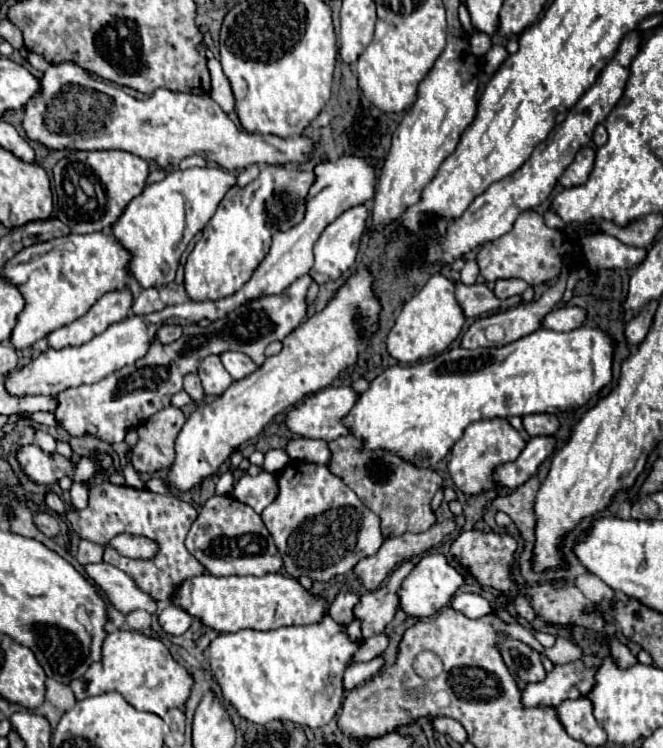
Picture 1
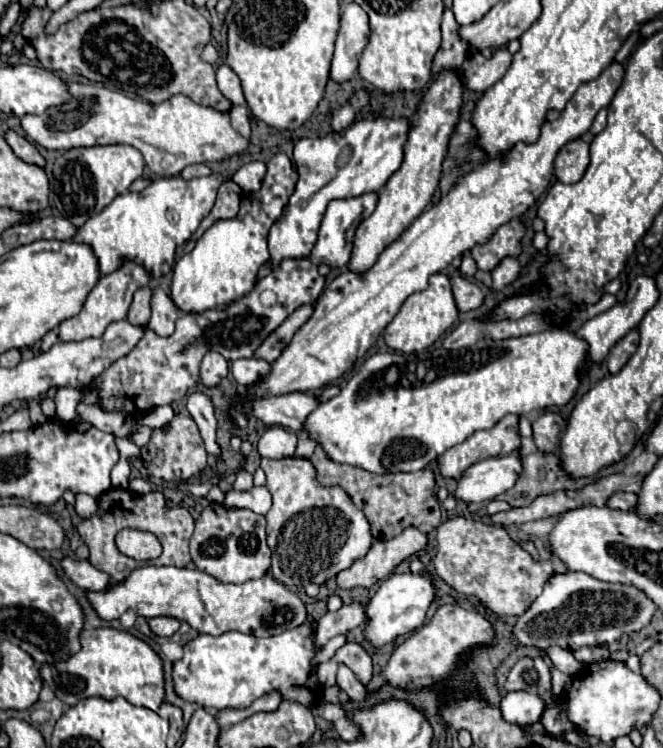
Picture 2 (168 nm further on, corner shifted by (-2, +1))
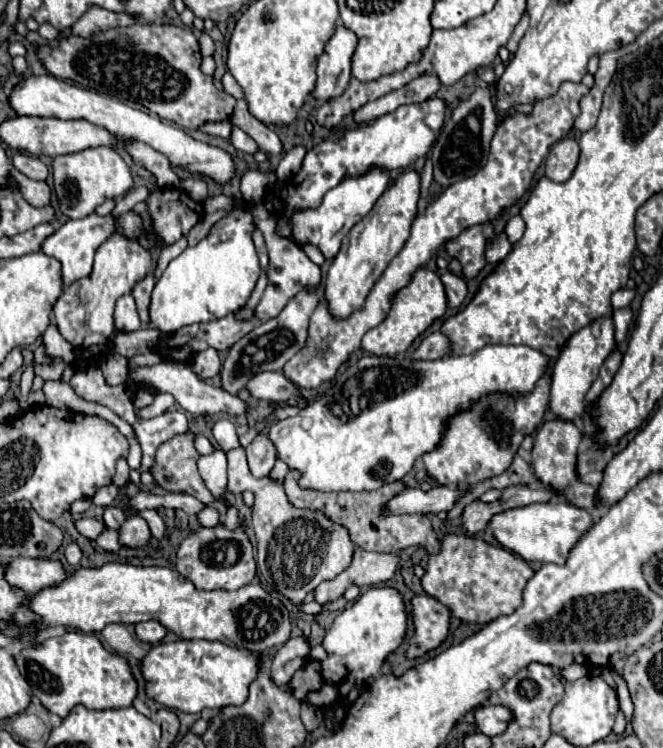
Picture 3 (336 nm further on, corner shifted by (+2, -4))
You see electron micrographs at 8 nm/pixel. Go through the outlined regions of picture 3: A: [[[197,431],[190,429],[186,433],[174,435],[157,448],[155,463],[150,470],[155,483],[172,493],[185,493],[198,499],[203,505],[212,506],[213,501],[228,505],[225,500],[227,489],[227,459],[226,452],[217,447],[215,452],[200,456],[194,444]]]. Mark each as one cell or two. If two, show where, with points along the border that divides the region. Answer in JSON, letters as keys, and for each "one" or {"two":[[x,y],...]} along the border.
{"A":{"two":[[199,455],[196,460],[199,476],[215,499]]}}

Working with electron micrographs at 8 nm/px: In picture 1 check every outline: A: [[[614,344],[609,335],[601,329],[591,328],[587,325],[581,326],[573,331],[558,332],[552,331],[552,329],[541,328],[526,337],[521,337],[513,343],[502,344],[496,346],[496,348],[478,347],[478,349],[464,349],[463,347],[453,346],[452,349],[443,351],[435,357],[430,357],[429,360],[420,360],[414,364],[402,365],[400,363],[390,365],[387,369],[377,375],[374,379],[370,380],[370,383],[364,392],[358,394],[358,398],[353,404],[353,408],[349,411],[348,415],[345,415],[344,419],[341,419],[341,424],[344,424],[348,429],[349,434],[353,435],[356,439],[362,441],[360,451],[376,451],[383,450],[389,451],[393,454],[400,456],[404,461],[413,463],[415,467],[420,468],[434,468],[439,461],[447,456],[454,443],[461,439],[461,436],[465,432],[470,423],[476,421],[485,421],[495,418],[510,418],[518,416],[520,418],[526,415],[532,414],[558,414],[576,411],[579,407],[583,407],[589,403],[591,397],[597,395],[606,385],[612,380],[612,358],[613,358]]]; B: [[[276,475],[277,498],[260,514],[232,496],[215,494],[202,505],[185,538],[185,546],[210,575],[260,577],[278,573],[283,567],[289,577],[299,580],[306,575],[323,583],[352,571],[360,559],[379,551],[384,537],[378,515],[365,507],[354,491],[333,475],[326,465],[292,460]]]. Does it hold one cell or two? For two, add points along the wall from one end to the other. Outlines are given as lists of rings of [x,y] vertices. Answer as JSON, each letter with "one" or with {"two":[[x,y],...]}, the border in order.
{"A":"one","B":{"two":[[260,514],[264,526],[281,555],[283,566]]}}

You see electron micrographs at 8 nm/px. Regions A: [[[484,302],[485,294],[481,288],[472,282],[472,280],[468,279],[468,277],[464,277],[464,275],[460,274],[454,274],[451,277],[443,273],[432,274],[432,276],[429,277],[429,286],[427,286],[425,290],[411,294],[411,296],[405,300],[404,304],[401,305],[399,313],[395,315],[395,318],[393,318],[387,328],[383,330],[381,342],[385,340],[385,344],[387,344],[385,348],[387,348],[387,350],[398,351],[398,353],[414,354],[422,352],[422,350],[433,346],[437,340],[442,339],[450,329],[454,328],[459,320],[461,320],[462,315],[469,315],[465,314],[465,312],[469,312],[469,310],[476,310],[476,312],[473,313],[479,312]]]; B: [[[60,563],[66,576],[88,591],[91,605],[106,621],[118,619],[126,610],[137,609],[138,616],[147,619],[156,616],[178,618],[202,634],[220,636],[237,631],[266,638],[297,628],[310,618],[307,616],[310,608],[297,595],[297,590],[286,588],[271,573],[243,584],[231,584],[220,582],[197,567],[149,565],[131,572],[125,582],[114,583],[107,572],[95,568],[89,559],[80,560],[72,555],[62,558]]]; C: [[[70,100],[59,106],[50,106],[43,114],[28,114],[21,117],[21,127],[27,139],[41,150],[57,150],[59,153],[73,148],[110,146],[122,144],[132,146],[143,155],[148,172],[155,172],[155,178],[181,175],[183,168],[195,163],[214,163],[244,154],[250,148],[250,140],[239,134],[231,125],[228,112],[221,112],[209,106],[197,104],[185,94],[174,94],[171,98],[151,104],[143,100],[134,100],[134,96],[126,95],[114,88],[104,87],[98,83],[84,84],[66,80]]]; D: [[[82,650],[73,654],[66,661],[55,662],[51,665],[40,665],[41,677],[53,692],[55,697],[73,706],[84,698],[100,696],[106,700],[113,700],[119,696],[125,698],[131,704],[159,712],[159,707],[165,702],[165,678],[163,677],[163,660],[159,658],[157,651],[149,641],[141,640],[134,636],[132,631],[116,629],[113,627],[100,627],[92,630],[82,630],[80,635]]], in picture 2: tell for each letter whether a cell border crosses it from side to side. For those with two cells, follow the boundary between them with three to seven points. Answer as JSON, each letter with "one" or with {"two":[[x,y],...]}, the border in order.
{"A":{"two":[[450,277],[451,293],[461,315]]},"B":{"two":[[114,583],[103,591],[88,592]]},"C":"one","D":"one"}

